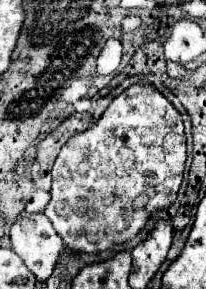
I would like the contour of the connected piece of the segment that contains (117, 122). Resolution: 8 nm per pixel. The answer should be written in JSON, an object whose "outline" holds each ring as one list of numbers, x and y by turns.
{"outline":[[135,82,109,104,95,126,71,136,61,148,51,172,53,186,45,216,53,222,57,234,73,252,97,254,119,246,135,238,155,212,167,212,175,202,183,180,185,158,181,114,151,82]]}

